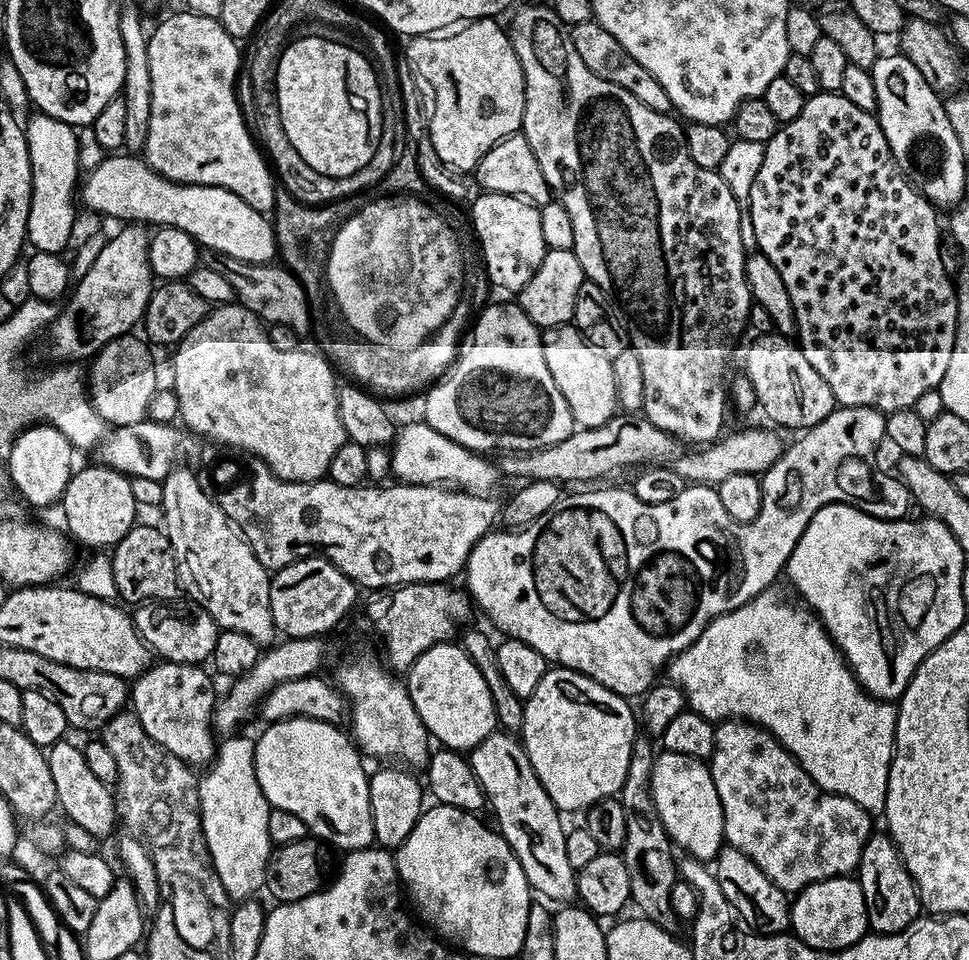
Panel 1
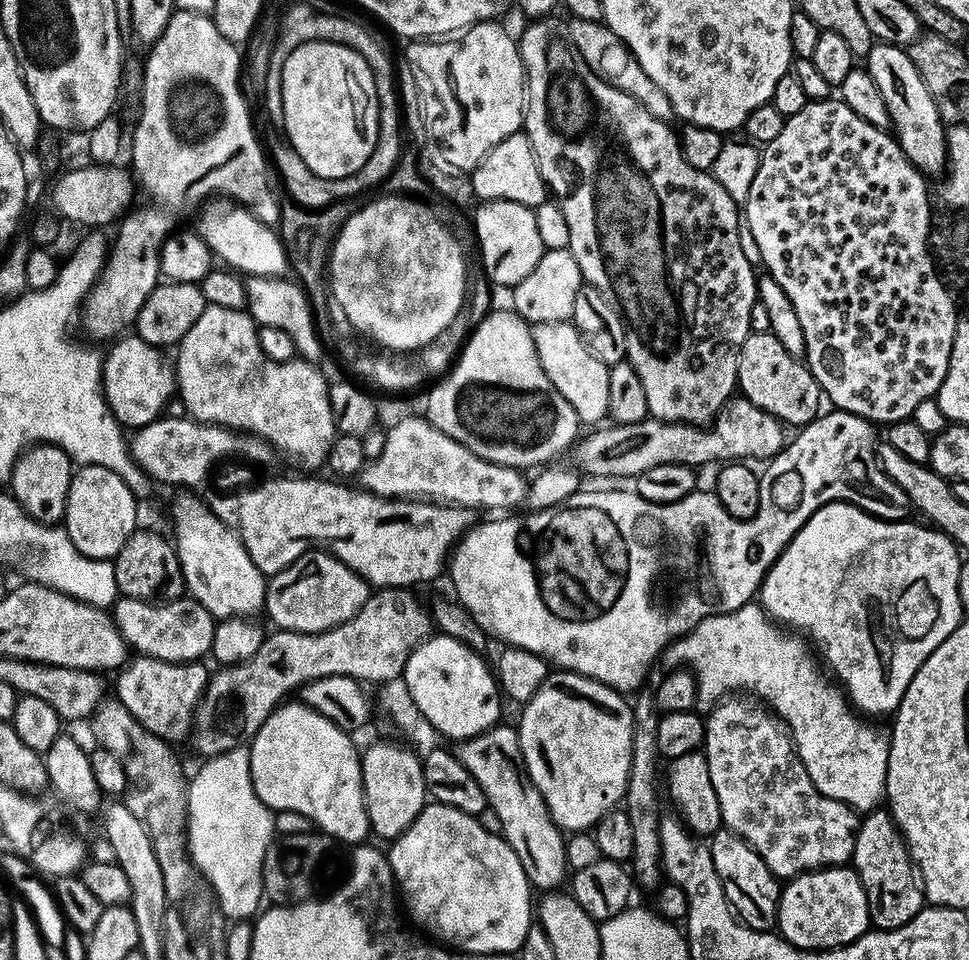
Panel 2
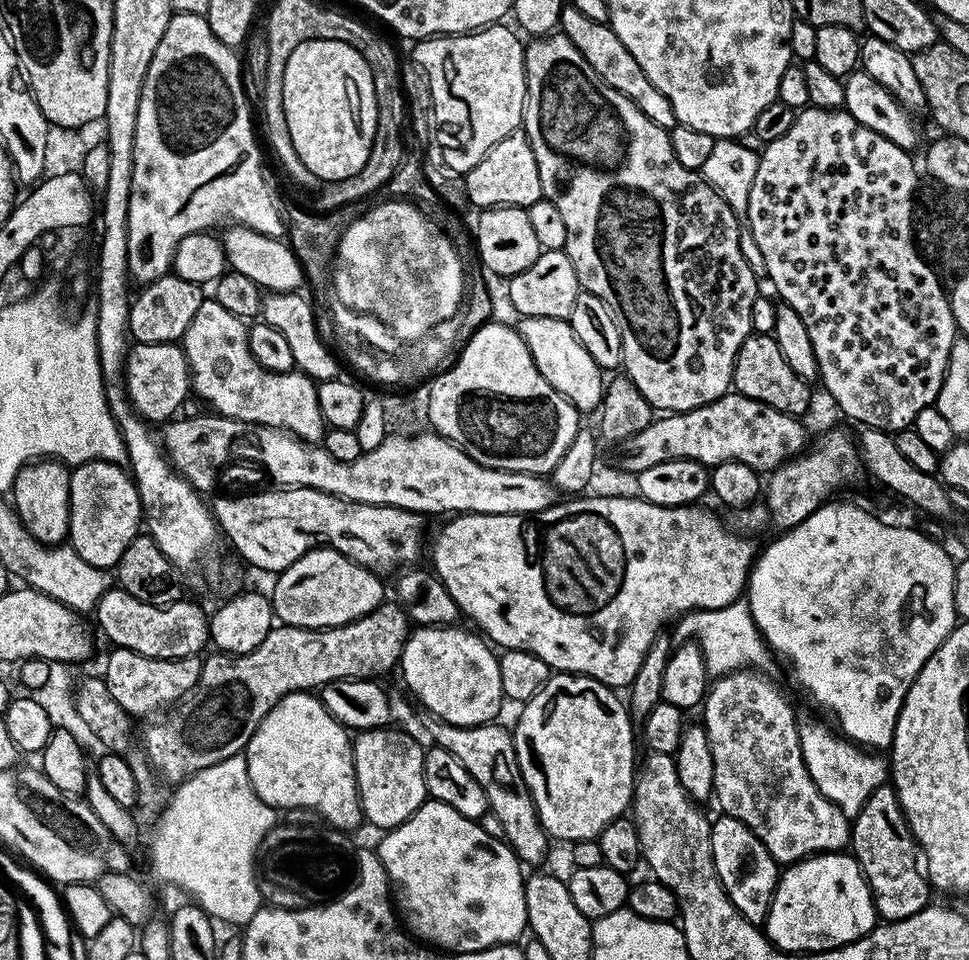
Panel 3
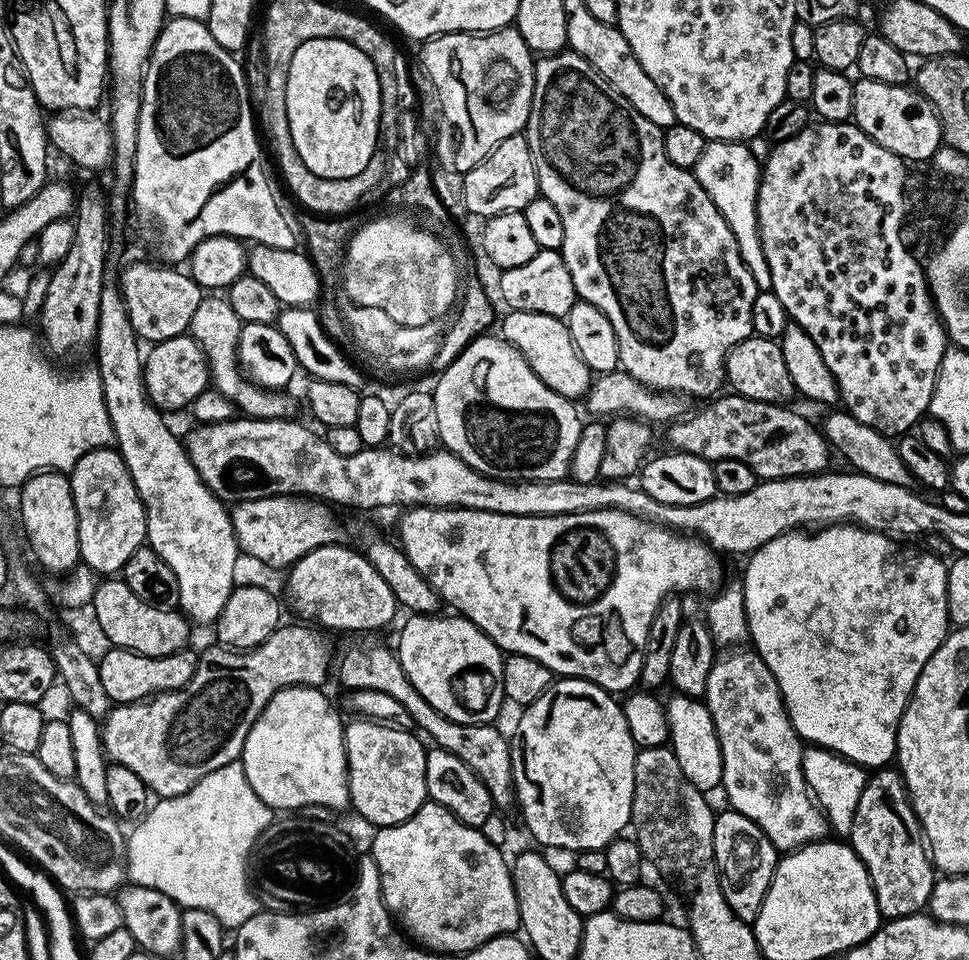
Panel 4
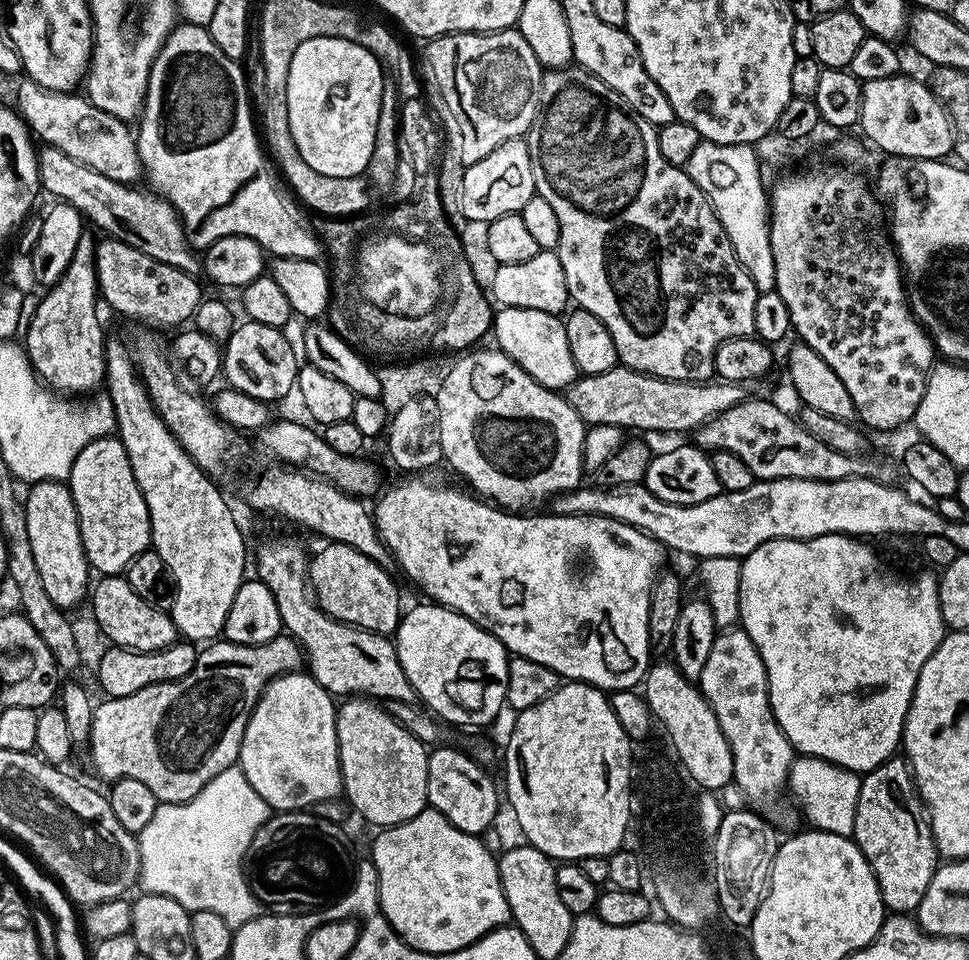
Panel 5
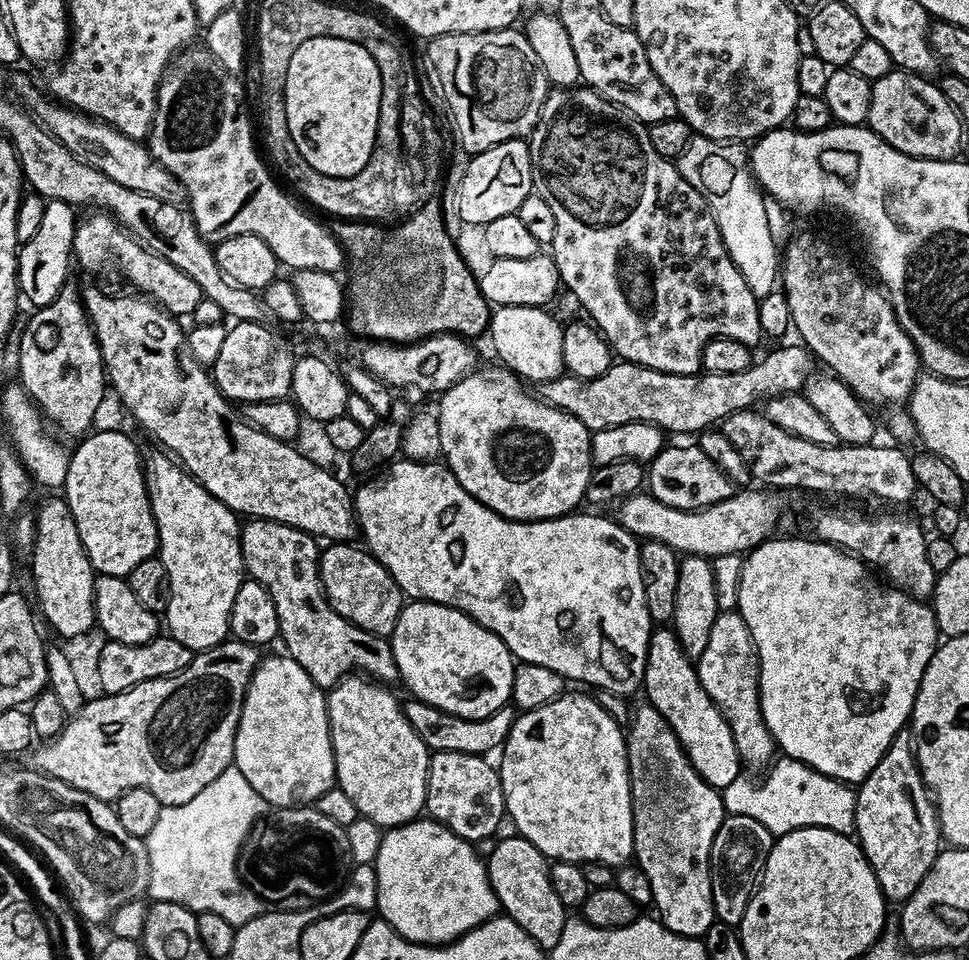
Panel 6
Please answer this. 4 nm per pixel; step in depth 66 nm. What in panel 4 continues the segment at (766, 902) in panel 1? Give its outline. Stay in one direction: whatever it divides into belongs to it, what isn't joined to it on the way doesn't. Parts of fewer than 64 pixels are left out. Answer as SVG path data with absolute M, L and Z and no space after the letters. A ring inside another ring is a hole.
M731 810L721 811L714 822L714 854L716 870L720 873L722 894L738 914L738 918L749 922L755 921L758 910L762 910L762 902L766 898L766 890L772 881L772 875L778 863L775 846L746 818L746 814L738 814Z

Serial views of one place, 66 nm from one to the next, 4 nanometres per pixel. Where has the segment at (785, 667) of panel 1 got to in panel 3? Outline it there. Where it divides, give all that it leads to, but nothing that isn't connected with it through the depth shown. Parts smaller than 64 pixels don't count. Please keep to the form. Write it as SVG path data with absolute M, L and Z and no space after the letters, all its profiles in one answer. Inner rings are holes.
M741 598L735 600L730 606L722 606L714 610L697 610L689 612L679 617L678 625L684 632L693 632L695 643L700 645L702 650L702 658L704 665L708 671L709 677L715 678L724 676L727 672L738 672L741 670L760 670L763 669L763 664L767 662L770 657L770 649L764 643L764 636L756 629L756 623L752 617L752 612L748 608L747 599ZM820 720L803 721L800 724L800 745L806 770L814 778L814 786L827 800L832 800L850 818L855 818L866 806L870 794L886 783L890 768L883 755L844 739L839 731L827 728Z

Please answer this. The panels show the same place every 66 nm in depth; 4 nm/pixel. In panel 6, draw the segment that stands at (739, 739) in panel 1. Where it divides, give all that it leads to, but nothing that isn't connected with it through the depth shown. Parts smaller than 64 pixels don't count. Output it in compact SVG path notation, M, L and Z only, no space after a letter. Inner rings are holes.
M724 610L716 617L714 626L710 626L710 638L706 641L706 650L702 650L702 658L695 661L696 673L714 706L726 718L726 726L730 726L730 734L734 734L734 746L738 750L741 761L752 768L767 769L773 763L778 749L776 740L770 734L762 716L760 705L760 664L756 660L756 647L752 645L752 635L739 611Z

